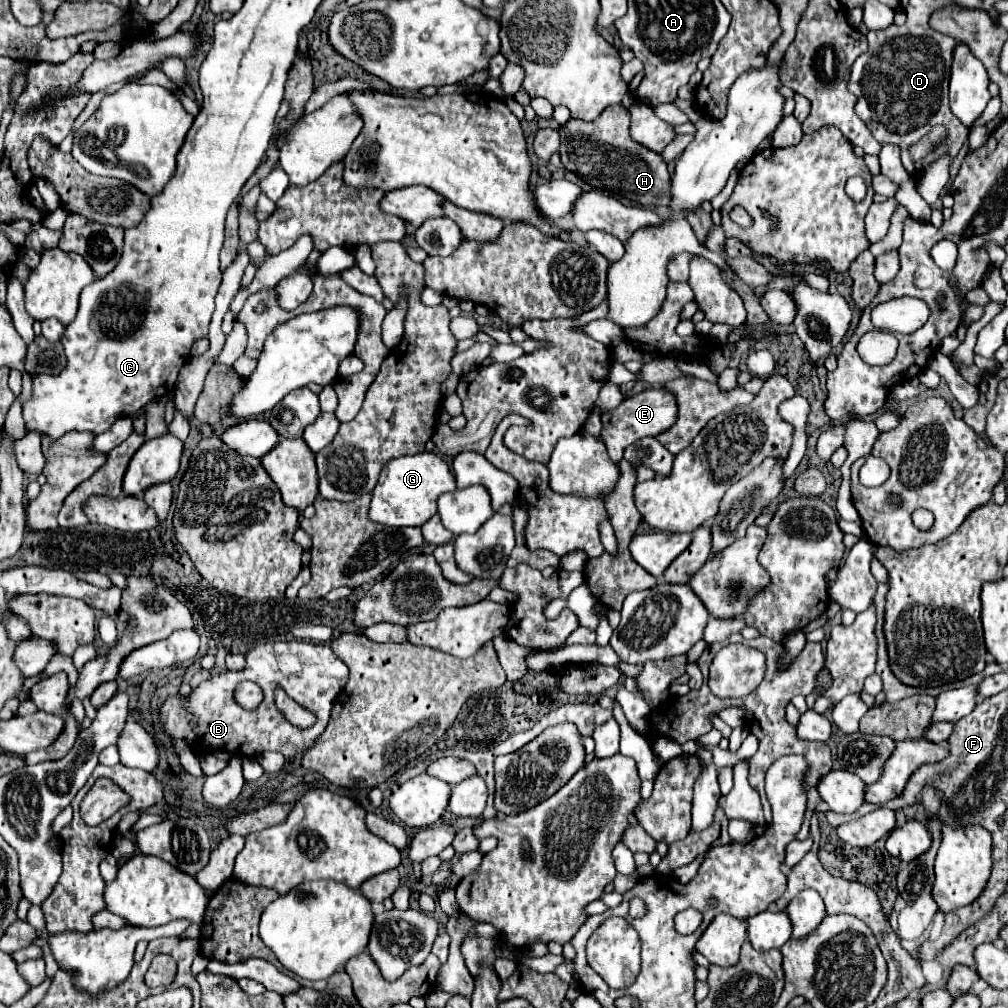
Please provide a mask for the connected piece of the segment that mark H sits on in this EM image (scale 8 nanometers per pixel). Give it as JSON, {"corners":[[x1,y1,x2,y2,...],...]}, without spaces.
{"corners":[[621,104,603,110,593,122,571,118,559,128,559,156,563,166,603,194,641,206,669,206,669,172,661,154,631,138,631,114]]}

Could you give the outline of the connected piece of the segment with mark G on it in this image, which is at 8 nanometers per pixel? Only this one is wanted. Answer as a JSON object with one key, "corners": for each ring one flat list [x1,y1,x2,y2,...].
{"corners":[[419,452,413,456,395,458,381,470,379,482,373,490,369,518,383,526,421,526,425,520,435,516,437,498,443,492,453,492,455,488,455,478,441,456,433,452]]}

